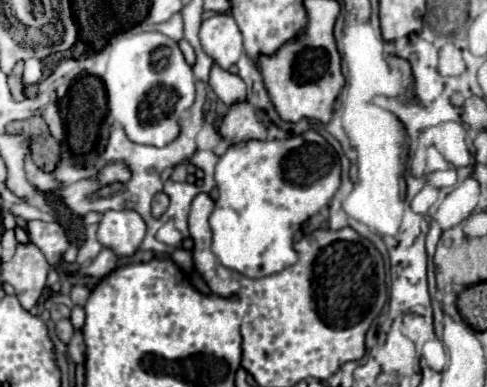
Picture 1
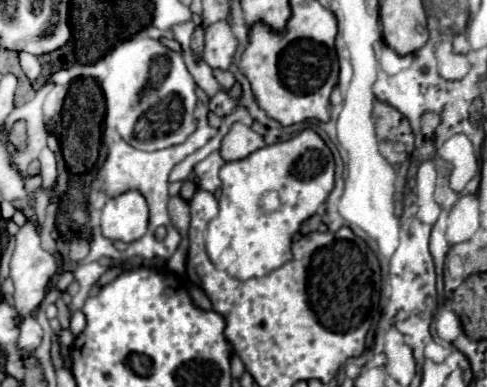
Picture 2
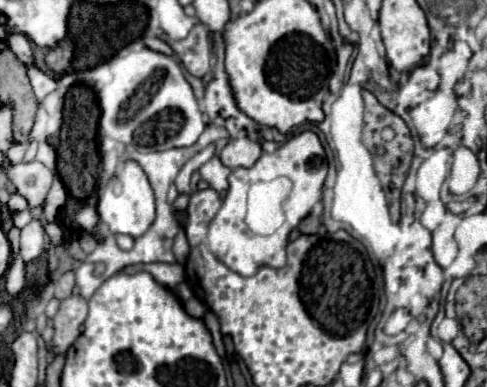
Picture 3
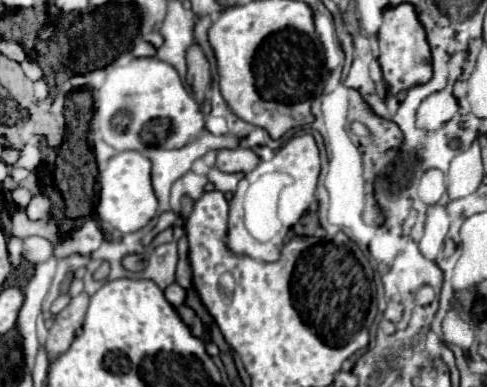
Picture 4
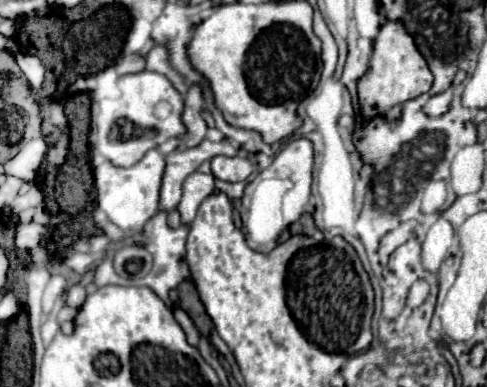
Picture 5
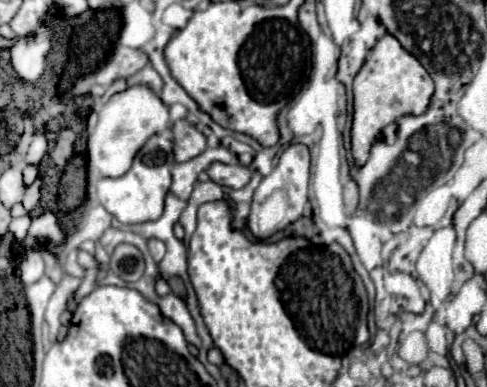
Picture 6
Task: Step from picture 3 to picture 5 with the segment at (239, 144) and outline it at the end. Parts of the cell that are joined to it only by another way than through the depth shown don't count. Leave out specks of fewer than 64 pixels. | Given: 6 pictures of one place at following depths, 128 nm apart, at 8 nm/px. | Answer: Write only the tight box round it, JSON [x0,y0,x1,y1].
[212,156,254,182]

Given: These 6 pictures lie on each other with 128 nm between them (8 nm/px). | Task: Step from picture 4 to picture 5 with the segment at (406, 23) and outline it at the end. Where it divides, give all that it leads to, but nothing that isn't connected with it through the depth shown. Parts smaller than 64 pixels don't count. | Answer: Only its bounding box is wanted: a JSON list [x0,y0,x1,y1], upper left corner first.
[358,20,432,118]

